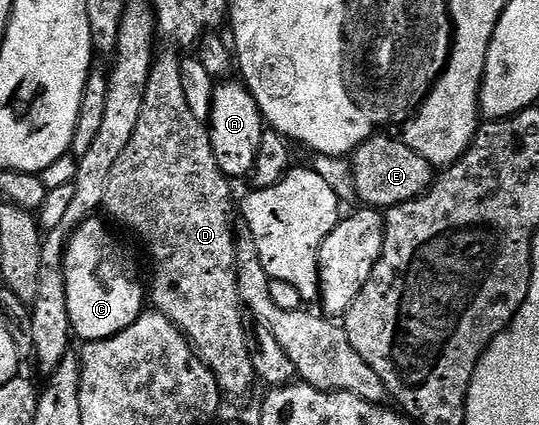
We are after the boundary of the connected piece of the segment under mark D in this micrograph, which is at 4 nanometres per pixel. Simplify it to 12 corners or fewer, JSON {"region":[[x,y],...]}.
{"region":[[154,57],[103,210],[222,395],[255,386],[235,202]]}

